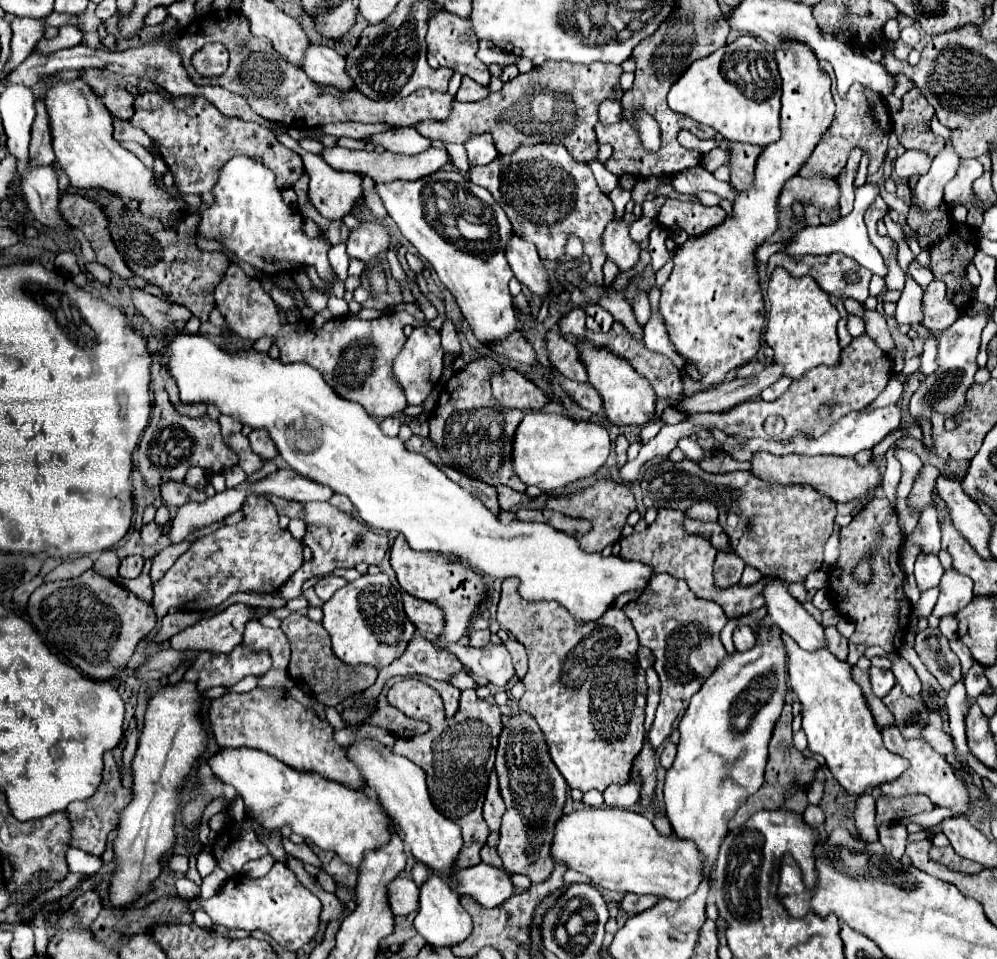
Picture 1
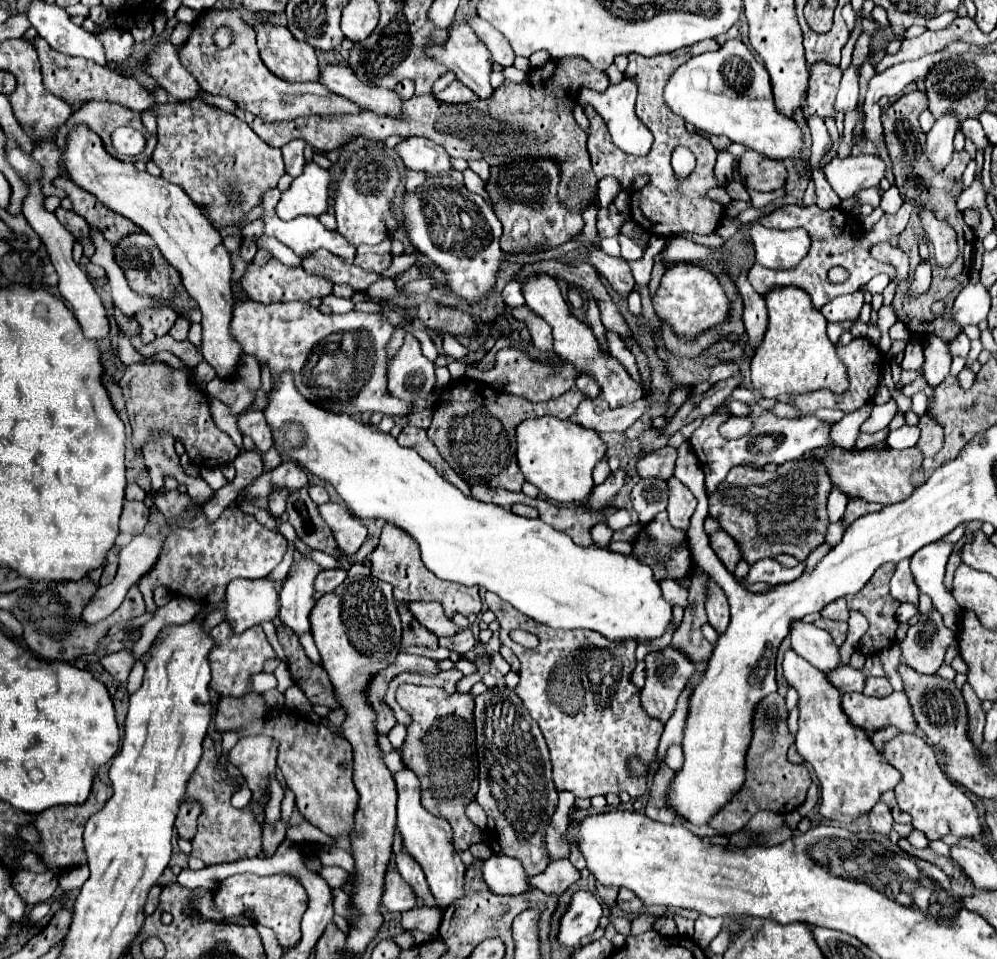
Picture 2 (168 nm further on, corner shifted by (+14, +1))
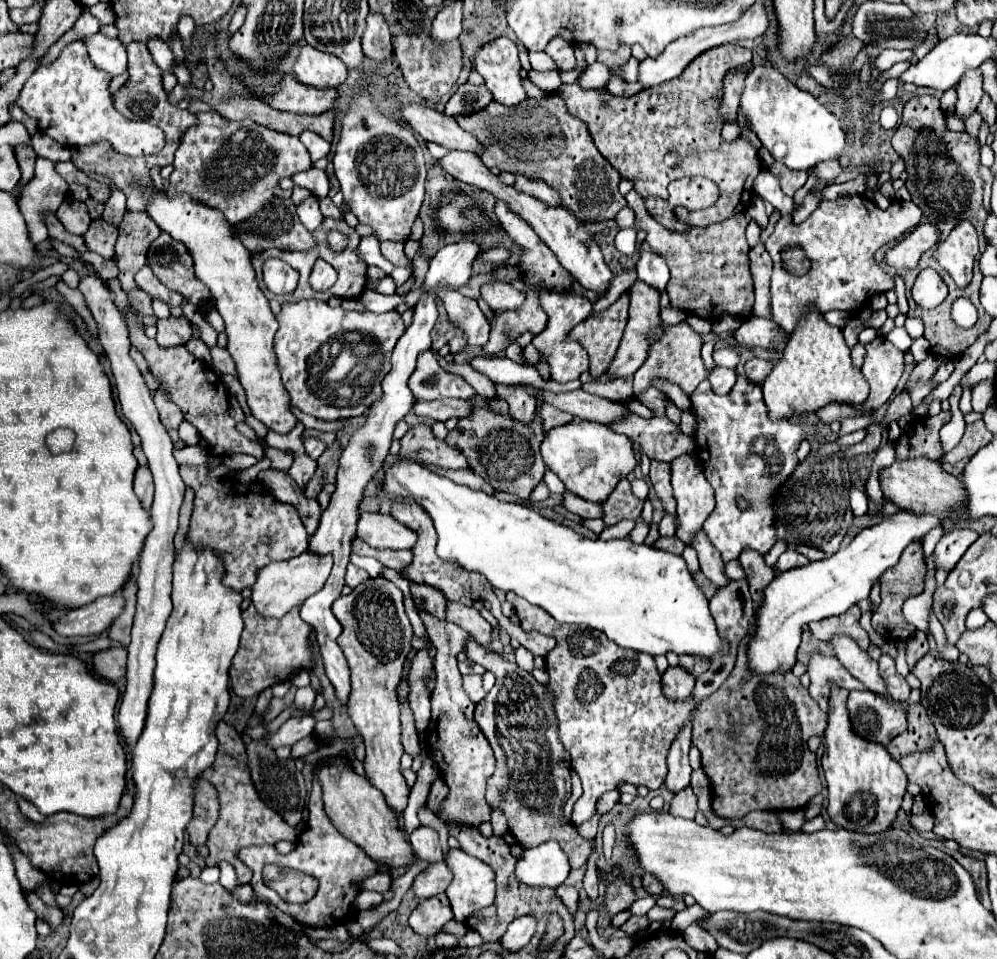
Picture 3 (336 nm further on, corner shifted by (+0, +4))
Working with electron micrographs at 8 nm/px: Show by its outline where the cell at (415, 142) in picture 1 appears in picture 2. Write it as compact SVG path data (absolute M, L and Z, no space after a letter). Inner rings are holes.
M405 137L395 145L395 153L409 169L429 173L447 173L451 169L447 151L425 137Z

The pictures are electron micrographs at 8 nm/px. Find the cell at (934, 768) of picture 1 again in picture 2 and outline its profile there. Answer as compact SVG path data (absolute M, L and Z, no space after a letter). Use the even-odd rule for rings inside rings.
M899 733L883 745L883 757L901 771L901 781L895 787L897 805L913 817L913 827L927 835L927 839L941 839L947 845L957 843L957 837L981 837L981 825L977 819L977 809L971 799L949 781L949 777L939 767L933 749L925 739Z

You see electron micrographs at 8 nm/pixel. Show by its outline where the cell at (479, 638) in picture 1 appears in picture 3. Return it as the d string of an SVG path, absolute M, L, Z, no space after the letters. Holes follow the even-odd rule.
M419 612L431 642L437 648L437 686L431 694L431 722L427 728L427 744L435 754L435 762L443 772L443 780L449 786L449 796L443 802L443 818L457 824L479 826L491 816L491 806L485 802L485 782L495 772L493 750L473 720L475 706L465 696L461 686L461 674L457 672L455 656L463 650L463 644L471 638L463 628L453 622L439 620L427 612Z

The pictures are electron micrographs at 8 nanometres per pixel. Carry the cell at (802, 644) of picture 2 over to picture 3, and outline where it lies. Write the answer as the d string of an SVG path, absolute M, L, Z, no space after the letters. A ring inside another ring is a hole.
M835 636L835 640L831 640L831 644L835 646L835 652L837 652L837 658L841 660L841 664L857 680L861 680L867 690L891 700L887 686L879 674L877 662L865 650L861 650L849 636Z

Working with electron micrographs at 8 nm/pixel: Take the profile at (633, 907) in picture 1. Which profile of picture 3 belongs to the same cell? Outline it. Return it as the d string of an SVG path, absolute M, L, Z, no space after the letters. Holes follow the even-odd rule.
M645 874L645 876L643 876L643 888L645 888L647 894L651 894L651 896L661 896L661 894L663 894L663 884L661 884L653 874Z

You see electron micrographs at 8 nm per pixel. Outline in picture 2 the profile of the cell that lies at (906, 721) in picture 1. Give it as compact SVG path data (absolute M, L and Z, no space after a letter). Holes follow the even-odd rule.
M869 677L863 689L863 695L867 697L887 697L893 691L889 681L885 677Z

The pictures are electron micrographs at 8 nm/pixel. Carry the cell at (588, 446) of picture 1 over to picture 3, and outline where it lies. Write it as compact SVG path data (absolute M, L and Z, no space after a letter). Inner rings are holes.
M573 420L565 426L553 428L541 444L541 454L549 470L563 480L565 488L589 502L605 502L617 482L637 466L633 446L627 436L615 434L603 424L583 420Z

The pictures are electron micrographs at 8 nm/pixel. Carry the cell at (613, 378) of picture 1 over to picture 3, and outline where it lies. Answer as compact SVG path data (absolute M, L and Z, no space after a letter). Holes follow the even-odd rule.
M649 388L647 392L643 392L641 398L637 398L641 404L645 404L655 416L665 416L665 402L667 402L667 396L657 390L657 388Z

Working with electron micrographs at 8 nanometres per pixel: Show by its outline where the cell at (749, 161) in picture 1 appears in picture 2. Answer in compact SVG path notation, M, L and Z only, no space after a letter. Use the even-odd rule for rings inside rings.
M747 149L739 159L739 175L743 179L743 185L755 191L775 191L785 185L787 171L781 161L765 159L765 155Z

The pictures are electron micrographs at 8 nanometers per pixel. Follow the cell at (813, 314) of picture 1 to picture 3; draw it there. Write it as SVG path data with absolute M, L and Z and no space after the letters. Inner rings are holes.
M811 312L807 320L801 320L783 352L783 360L775 364L771 376L767 376L761 386L771 420L815 414L819 408L825 408L833 402L863 404L867 400L869 384L861 370L853 368L851 350L843 340L843 332L835 326L829 326L819 312Z

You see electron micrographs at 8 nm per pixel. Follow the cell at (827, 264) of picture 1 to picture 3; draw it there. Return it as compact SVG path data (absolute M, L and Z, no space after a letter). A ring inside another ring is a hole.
M763 168L755 178L755 192L769 200L779 212L781 218L775 226L775 232L765 242L765 250L773 258L773 276L771 276L771 320L783 330L793 332L801 318L811 310L825 314L829 310L859 312L875 294L885 294L895 288L895 282L885 274L873 260L873 254L887 242L897 240L905 232L913 230L920 223L922 210L905 200L893 200L887 210L881 210L865 196L845 196L837 200L823 200L813 210L813 214L801 222L793 224L791 220L791 198L783 194L779 180ZM789 244L801 244L805 254L811 260L811 270L803 276L791 276L781 266L781 250Z

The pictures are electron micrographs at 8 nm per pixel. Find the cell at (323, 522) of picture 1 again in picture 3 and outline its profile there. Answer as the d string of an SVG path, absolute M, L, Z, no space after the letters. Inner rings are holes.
M359 514L357 538L367 542L373 548L413 548L417 542L417 534L405 524L397 522L391 514Z

